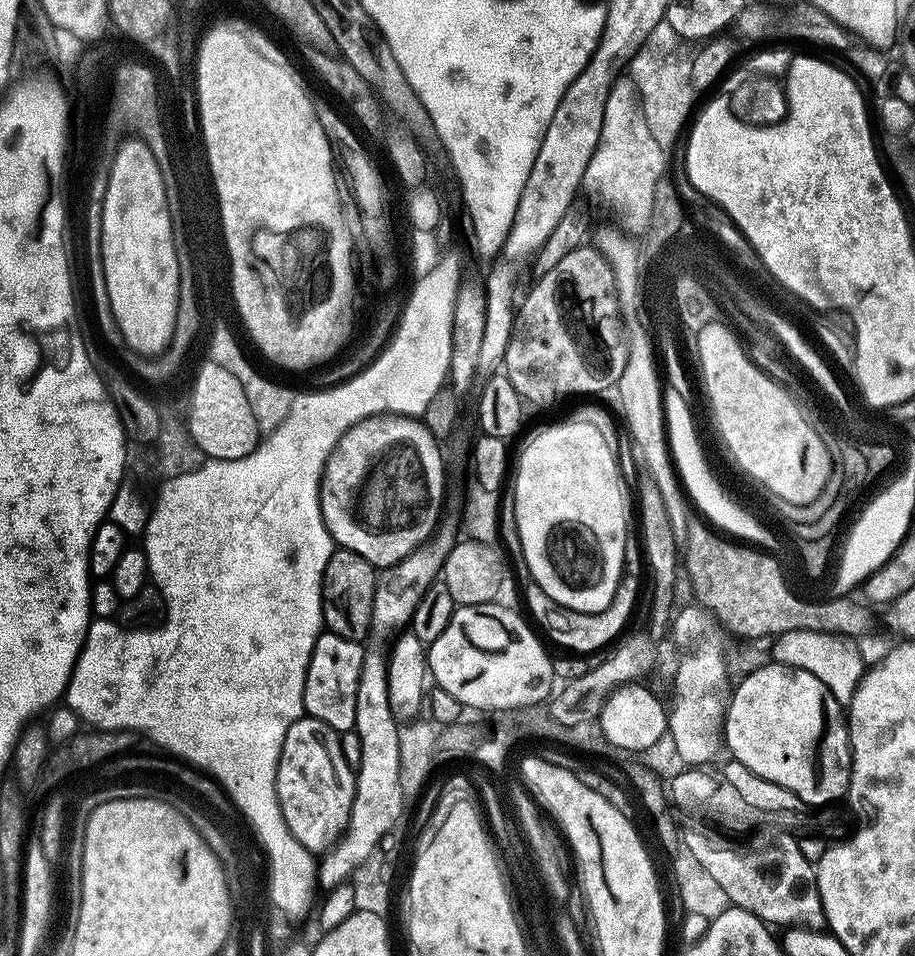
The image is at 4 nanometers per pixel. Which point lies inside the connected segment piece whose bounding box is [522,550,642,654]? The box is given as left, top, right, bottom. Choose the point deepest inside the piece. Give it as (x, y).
(578, 632)

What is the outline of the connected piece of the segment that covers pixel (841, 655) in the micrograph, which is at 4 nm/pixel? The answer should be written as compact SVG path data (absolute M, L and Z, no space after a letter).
M792 630L780 634L771 644L773 646L770 658L773 663L786 665L788 668L806 670L808 673L814 674L834 694L835 700L841 706L851 703L866 671L866 663L864 664L855 645L857 643L851 637L810 630Z

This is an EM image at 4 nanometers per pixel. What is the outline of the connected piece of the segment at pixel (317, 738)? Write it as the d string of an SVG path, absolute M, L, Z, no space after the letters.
M305 714L294 722L294 726L290 726L290 730L286 730L276 771L276 797L282 810L282 818L286 826L290 826L290 834L294 834L294 838L298 838L298 842L302 842L302 846L306 846L309 852L323 853L341 835L342 829L348 823L348 812L352 808L352 792L355 788L353 765L346 762L340 750L340 736L334 729Z

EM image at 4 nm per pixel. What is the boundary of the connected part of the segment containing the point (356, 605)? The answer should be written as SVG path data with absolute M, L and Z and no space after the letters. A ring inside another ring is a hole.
M337 547L330 562L326 562L324 585L322 586L323 627L347 640L367 641L368 631L373 631L374 594L378 583L378 569L362 554Z

